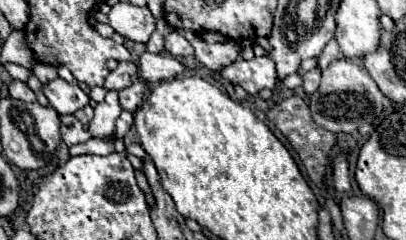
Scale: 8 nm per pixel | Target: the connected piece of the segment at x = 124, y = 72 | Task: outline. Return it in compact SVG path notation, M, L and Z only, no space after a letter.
M131 60L119 62L119 66L113 72L109 72L109 76L105 78L105 88L107 90L123 90L123 88L131 86L137 78L139 78L139 70Z

